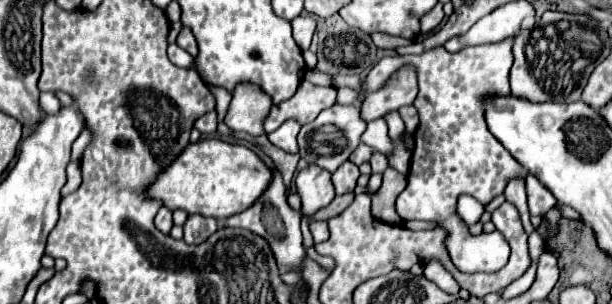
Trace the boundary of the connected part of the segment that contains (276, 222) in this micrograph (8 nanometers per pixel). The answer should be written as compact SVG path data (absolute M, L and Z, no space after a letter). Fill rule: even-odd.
M271 168L271 184L267 186L267 192L263 192L263 196L259 196L259 200L255 200L255 204L251 204L251 208L227 218L227 220L219 220L221 226L229 226L229 228L247 228L259 236L263 236L277 262L279 264L289 264L289 266L301 266L301 260L305 256L305 248L301 244L301 230L299 230L299 220L301 220L301 212L293 210L289 204L287 204L287 188L283 184L283 178L281 174Z

